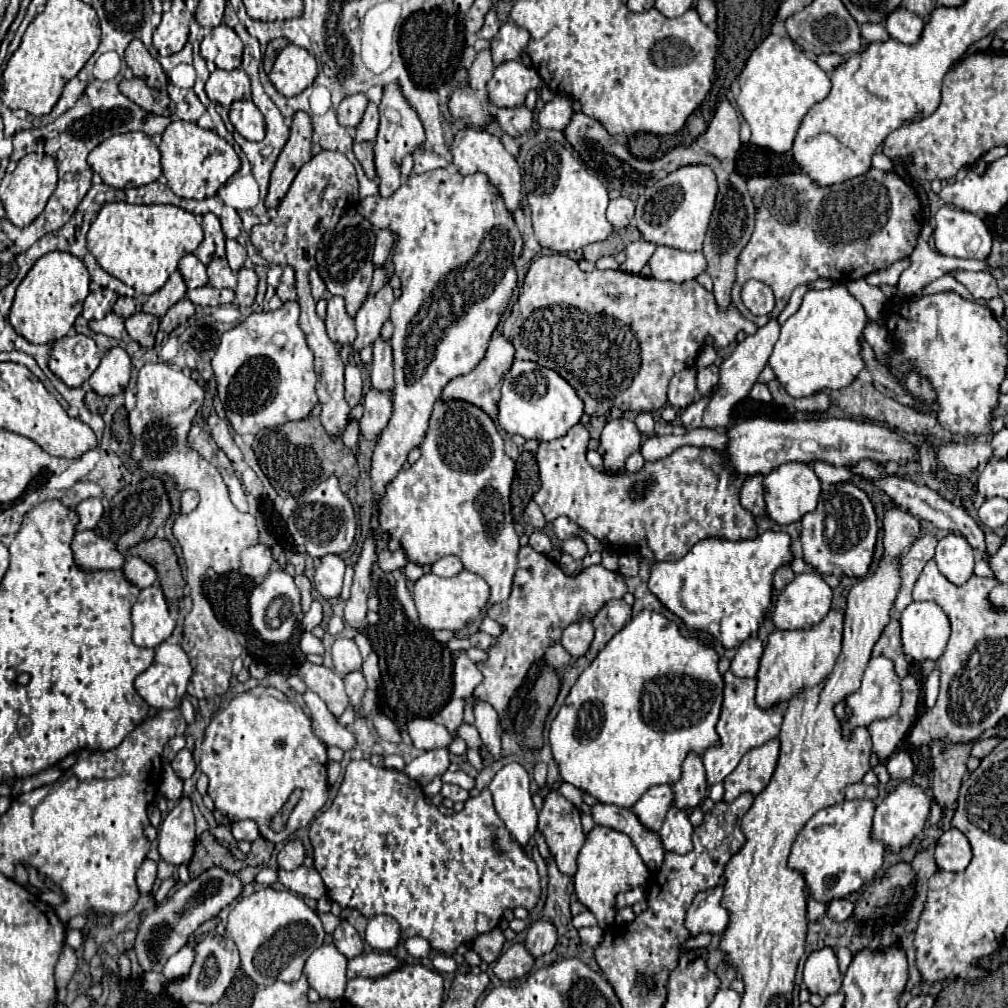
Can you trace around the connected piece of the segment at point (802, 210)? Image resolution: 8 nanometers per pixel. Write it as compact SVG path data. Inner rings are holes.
M874 167L866 175L860 175L846 183L830 185L830 187L816 185L814 181L810 181L806 173L792 173L792 175L778 175L778 177L752 177L748 181L748 191L754 197L756 227L748 245L742 249L736 265L732 303L746 319L754 321L756 325L766 325L772 317L778 317L784 305L788 303L792 291L798 285L806 285L820 277L848 283L854 279L862 279L872 271L884 269L894 261L910 257L922 229L922 207L914 189L896 173L884 173ZM748 279L758 279L774 291L776 307L770 315L758 317L744 307L740 289Z

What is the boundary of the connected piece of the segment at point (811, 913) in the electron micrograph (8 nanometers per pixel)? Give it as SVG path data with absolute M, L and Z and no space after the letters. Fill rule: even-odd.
M814 897L808 899L808 919L820 919L824 911L826 911L826 903L820 903Z

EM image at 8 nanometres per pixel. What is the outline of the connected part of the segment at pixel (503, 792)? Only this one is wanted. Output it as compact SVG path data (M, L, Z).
M520 763L504 765L490 783L496 813L512 837L524 847L536 833L536 807L530 793L530 775Z

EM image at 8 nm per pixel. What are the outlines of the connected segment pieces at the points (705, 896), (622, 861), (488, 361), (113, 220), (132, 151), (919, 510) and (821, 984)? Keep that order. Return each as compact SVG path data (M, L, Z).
M718 885L704 893L698 893L686 915L686 929L690 933L722 933L728 927L730 913L722 907L724 887Z
M596 825L588 837L586 843L578 855L578 871L574 875L574 893L580 903L584 903L594 917L598 919L600 929L610 929L614 925L614 899L618 893L626 893L628 889L636 889L640 885L646 885L648 881L648 867L644 865L640 853L632 845L630 837L608 829L602 825Z
M502 333L494 335L490 345L488 345L488 351L486 351L484 359L470 373L452 379L444 387L440 401L468 401L470 405L476 405L478 409L488 413L496 423L496 401L500 399L500 381L504 381L504 373L508 373L508 369L512 367L514 355L516 355L514 345Z
M106 203L88 231L88 251L100 267L136 293L152 295L164 287L178 261L194 253L202 243L202 227L192 213L176 205L130 205Z
M122 133L122 135L112 135L110 139L102 141L90 155L88 155L88 165L92 167L94 173L102 177L102 181L110 187L116 189L134 189L134 187L144 187L152 181L156 181L162 175L160 167L160 151L154 145L154 141L144 135L144 133Z
M860 461L860 465L852 465L852 467L848 467L848 469L850 469L854 475L872 481L878 489L884 489L884 493L886 493L896 505L900 505L902 509L910 511L914 517L926 519L926 521L934 523L938 529L948 529L948 531L952 531L952 533L960 533L974 549L978 549L978 551L982 551L982 553L986 551L986 547L984 547L984 531L978 527L978 523L976 523L962 507L952 505L952 503L946 501L940 493L928 489L926 485L918 485L916 481L902 479L902 477L896 477L896 475L888 475L888 473L886 473L878 463L874 463L874 461Z
M824 947L808 957L804 965L804 983L810 993L820 995L822 999L840 991L842 975L838 971L838 959L832 949Z

